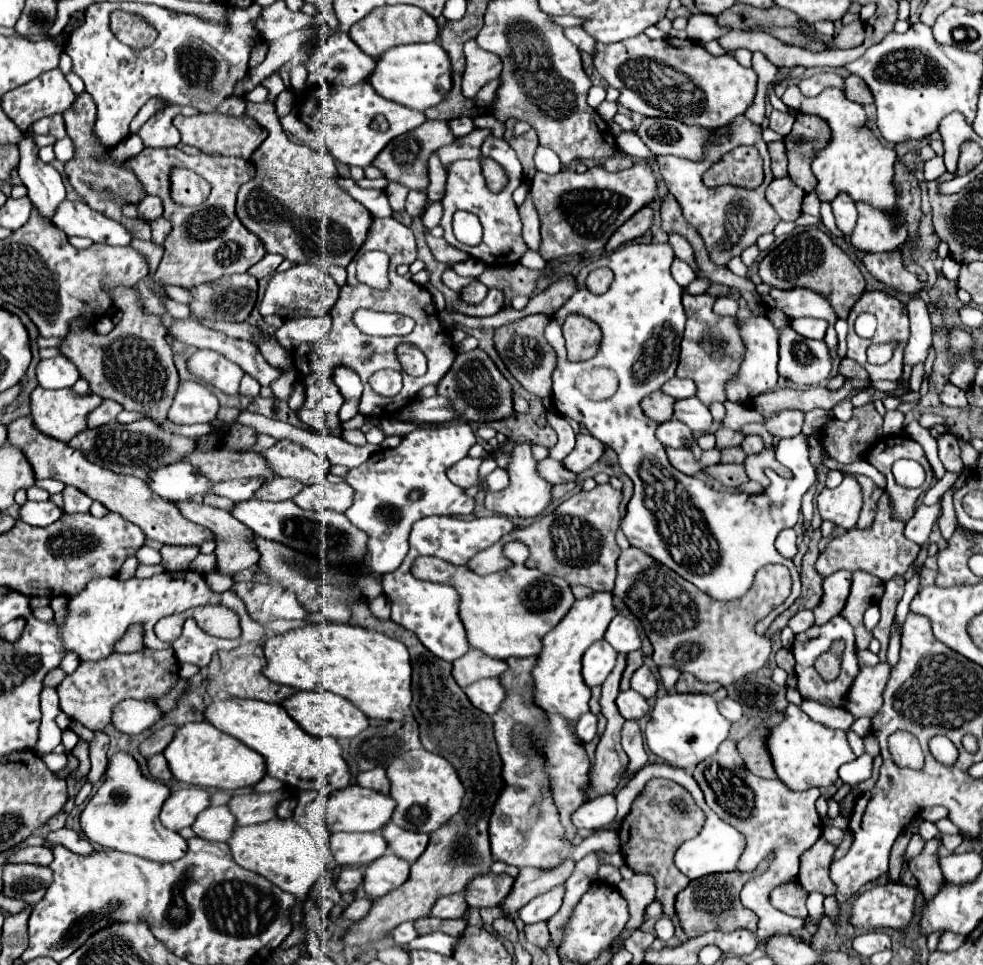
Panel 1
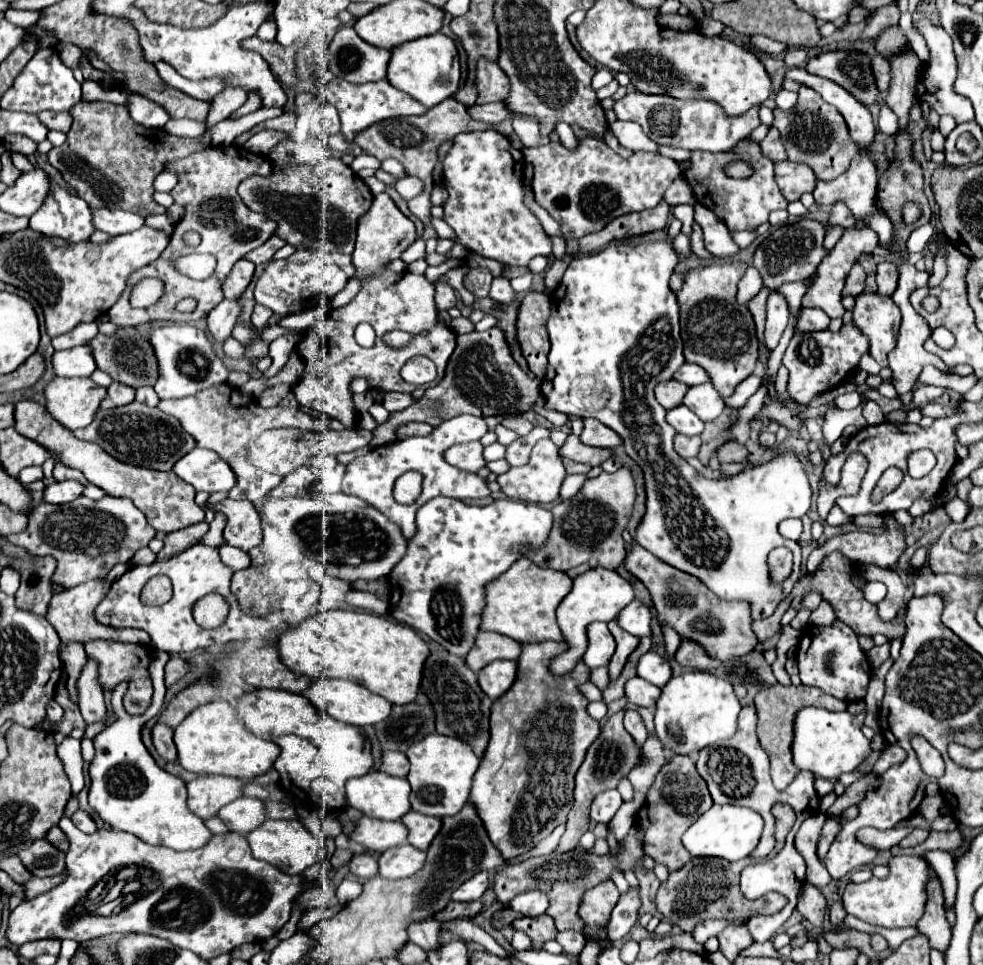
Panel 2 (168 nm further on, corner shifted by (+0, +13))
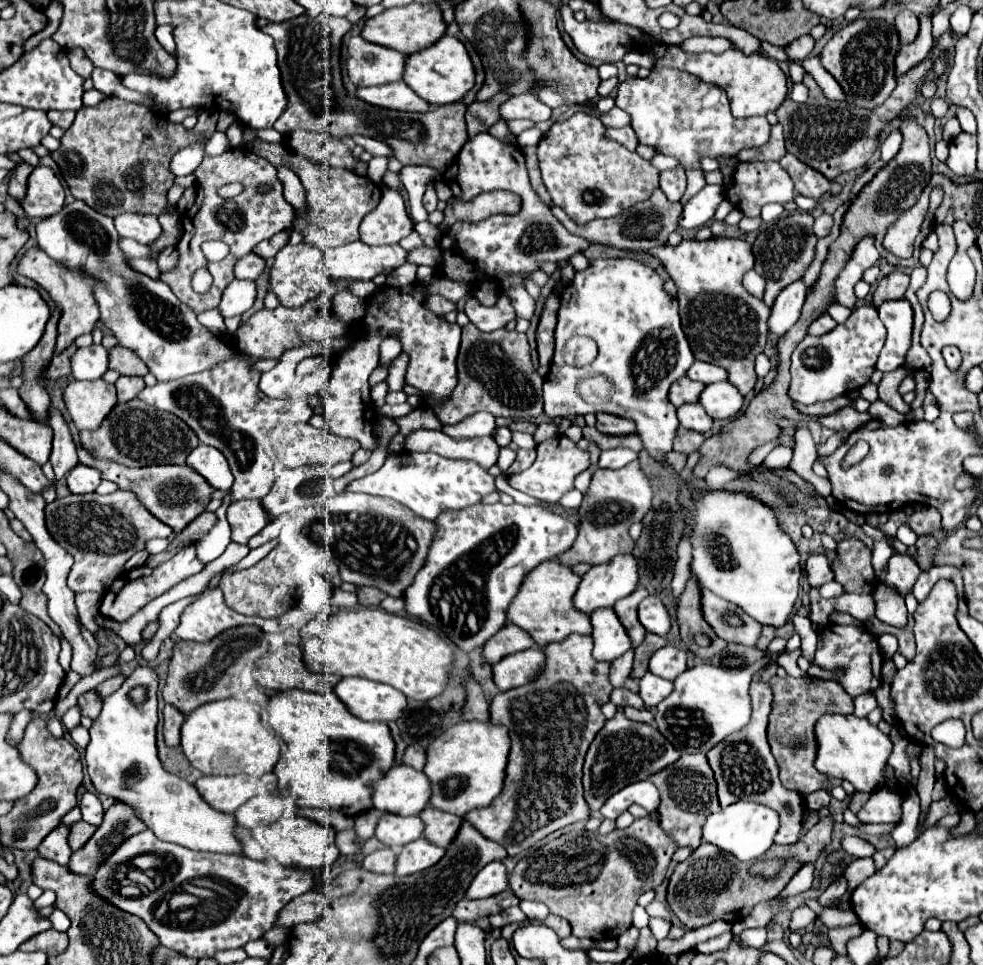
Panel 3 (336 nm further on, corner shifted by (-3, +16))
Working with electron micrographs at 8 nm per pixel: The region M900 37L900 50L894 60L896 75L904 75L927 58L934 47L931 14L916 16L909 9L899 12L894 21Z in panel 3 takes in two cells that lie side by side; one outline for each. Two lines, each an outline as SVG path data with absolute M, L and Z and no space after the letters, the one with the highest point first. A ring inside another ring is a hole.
M909 9L899 12L894 21L894 28L897 29L900 37L900 45L912 43L919 33L919 19L916 14Z
M921 14L918 19L920 28L916 39L912 43L900 45L894 60L894 71L897 76L904 75L909 69L916 67L916 64L920 64L934 47L931 14Z

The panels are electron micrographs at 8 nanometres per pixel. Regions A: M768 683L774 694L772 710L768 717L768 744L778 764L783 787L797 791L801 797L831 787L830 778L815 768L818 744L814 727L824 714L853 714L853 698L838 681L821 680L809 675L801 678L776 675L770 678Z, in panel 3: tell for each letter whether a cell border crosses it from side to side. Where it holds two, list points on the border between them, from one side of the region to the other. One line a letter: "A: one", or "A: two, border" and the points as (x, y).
A: one

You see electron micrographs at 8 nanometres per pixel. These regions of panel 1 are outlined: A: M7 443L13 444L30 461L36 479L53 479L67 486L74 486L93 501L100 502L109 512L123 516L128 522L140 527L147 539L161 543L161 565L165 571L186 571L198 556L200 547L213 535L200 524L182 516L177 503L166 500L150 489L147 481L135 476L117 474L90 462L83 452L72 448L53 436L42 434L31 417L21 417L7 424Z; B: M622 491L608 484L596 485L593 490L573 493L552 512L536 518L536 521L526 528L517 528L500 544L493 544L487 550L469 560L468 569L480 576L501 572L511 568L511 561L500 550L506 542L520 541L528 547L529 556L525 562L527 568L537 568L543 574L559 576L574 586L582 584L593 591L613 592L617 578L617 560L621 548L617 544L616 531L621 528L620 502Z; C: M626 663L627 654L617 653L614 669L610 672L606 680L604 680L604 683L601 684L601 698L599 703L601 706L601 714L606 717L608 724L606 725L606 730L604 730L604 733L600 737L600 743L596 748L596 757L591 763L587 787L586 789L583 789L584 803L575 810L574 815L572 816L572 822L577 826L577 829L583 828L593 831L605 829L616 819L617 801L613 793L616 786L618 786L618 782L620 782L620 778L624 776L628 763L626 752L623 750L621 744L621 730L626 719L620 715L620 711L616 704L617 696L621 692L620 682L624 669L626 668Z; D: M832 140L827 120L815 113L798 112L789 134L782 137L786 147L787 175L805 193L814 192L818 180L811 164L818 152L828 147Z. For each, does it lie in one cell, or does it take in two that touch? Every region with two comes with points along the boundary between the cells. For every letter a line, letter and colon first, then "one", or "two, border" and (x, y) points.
A: two, border (163, 545), (182, 545), (200, 546)
B: one
C: two, border (612, 794), (599, 795), (584, 803)
D: one

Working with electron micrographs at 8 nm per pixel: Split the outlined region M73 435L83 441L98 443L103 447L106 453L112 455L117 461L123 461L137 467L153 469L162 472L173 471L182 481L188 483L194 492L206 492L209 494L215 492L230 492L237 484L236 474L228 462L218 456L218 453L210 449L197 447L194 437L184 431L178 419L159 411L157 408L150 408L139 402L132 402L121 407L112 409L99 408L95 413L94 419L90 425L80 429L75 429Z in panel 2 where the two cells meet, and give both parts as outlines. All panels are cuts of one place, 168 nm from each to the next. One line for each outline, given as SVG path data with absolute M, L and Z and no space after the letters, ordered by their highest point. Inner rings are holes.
M139 402L112 409L99 408L92 423L75 429L73 435L83 441L98 443L117 461L162 472L170 471L181 457L197 446L194 437L184 431L178 419Z
M194 447L192 451L186 453L172 466L174 472L182 481L188 483L194 492L230 492L237 484L236 474L228 462L218 456L218 453L210 449Z

